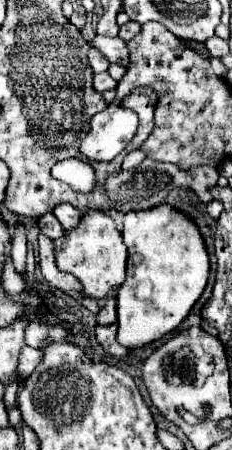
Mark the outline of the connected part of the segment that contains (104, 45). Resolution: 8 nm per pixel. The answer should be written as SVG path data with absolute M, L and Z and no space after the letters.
M95 35L89 45L95 47L97 51L101 51L111 63L117 63L117 65L123 65L123 67L127 65L127 45L125 45L123 39L119 39L119 37L107 39L107 37Z

